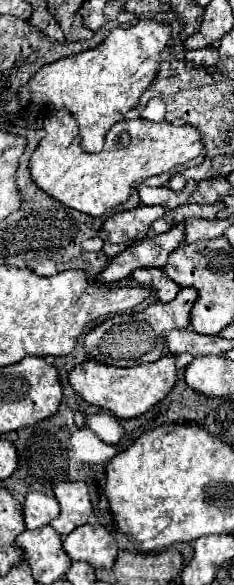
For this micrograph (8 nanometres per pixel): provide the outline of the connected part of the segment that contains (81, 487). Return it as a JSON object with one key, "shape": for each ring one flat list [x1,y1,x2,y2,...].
{"shape":[[84,481,58,483,54,487,54,495,60,503,60,517,52,521,52,527,56,533,66,537,72,529,92,521,94,505,90,499,88,485]]}

